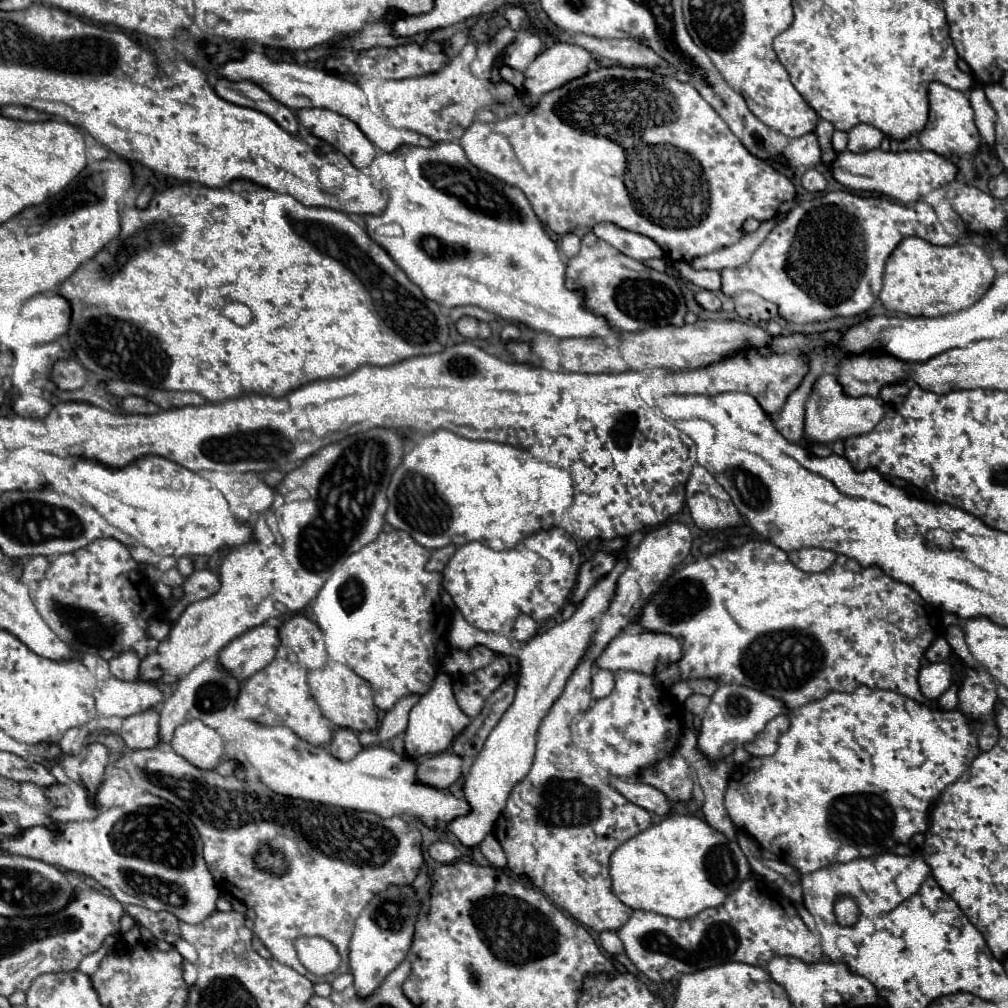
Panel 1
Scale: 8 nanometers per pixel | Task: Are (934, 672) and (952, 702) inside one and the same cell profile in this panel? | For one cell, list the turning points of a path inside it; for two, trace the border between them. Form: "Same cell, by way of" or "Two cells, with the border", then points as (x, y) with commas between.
Two cells, with the border (934, 702), (938, 700), (939, 697), (942, 697), (943, 693), (947, 692), (947, 689), (950, 689), (950, 686), (954, 683), (955, 679)

